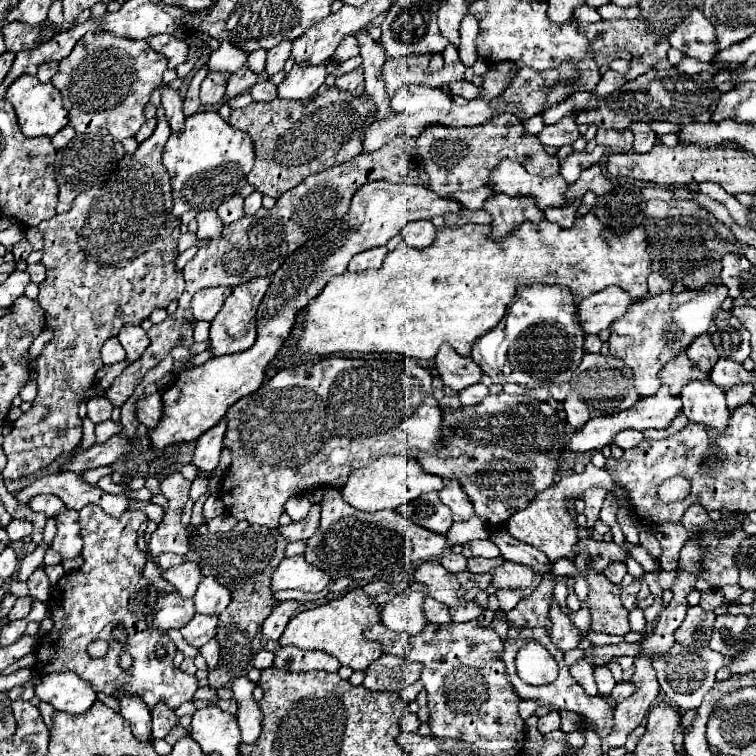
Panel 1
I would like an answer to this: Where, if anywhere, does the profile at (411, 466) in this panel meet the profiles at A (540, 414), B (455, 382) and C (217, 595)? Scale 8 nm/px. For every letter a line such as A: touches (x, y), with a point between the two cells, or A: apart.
A: touches (427, 470)
B: apart
C: apart

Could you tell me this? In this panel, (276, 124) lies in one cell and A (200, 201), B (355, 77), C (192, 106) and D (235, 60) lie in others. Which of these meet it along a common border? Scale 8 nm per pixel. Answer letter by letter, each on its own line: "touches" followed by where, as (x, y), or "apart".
A: touches (252, 144)
B: touches (348, 93)
C: apart
D: apart

